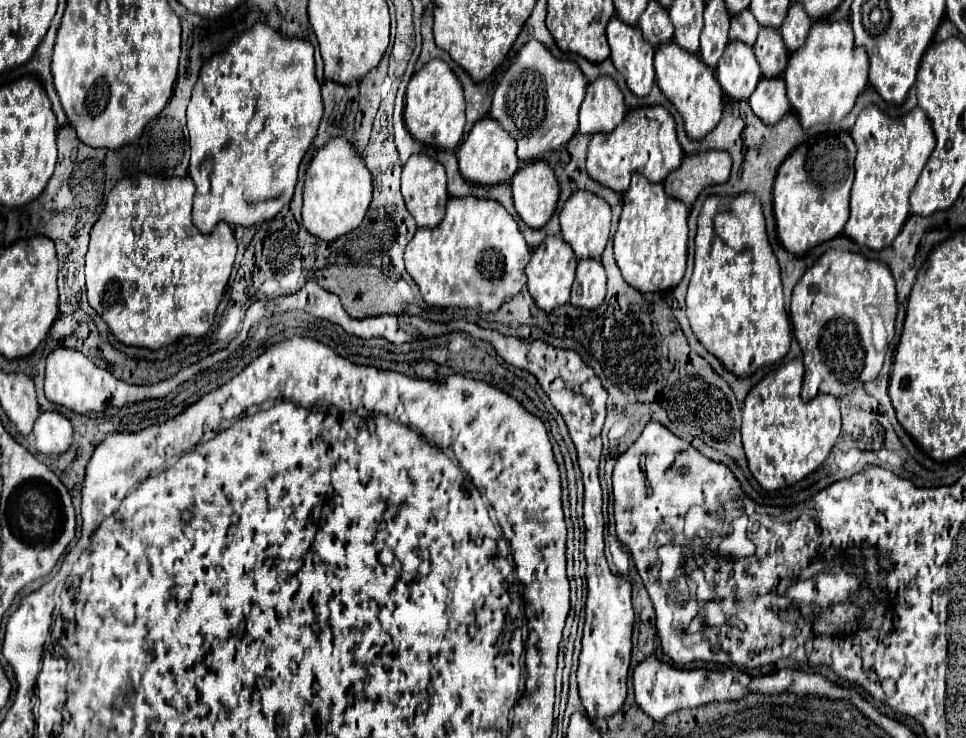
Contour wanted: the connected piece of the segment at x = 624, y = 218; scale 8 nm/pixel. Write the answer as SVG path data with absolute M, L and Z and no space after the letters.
M635 174L629 190L623 194L623 212L615 234L615 260L623 274L639 292L665 292L675 288L687 264L687 216L689 208L665 194L663 184Z

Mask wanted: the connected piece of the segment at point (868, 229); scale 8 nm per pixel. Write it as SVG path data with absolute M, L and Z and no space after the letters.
M873 104L861 110L851 128L851 136L857 144L857 158L851 190L851 218L847 220L843 234L861 246L881 250L895 240L909 216L909 192L935 148L935 138L921 108L909 112L907 128L901 120L891 120Z

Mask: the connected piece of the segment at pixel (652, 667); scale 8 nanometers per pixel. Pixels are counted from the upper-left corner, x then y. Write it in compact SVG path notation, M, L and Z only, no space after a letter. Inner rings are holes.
M649 654L643 662L635 666L633 672L633 686L635 686L635 700L639 708L651 716L653 720L661 722L667 714L677 712L681 708L699 708L709 702L727 702L727 700L739 700L747 692L763 692L773 694L777 687L787 690L793 686L787 682L791 676L791 670L779 670L776 673L765 676L749 676L745 670L729 668L729 670L687 670L675 664L661 662L655 654ZM776 683L776 684L775 684ZM784 683L784 684L783 684ZM776 685L776 686L775 686Z

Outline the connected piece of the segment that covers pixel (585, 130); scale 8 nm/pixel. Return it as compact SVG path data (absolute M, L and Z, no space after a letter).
M601 76L587 86L579 112L579 132L585 136L609 134L625 118L625 102L613 78Z

